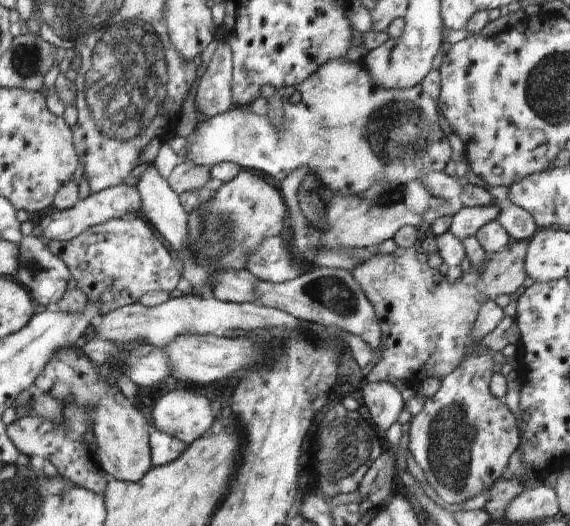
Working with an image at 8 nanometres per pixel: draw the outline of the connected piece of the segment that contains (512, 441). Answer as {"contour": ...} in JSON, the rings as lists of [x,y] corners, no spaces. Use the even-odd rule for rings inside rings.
{"contour":[[[505,316],[499,325],[482,337],[477,347],[441,380],[441,387],[432,397],[427,397],[423,409],[411,419],[408,449],[415,462],[427,476],[427,483],[445,503],[463,503],[487,491],[502,478],[503,471],[513,452],[519,448],[518,423],[504,402],[491,395],[489,383],[493,373],[492,353],[499,353],[509,344],[519,344],[521,334],[515,318]]]}

